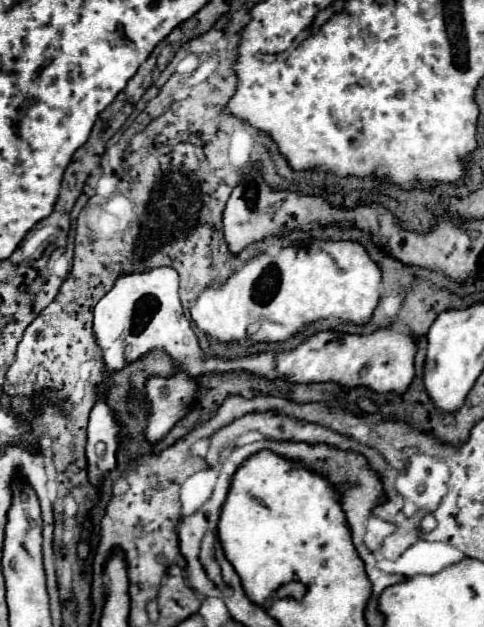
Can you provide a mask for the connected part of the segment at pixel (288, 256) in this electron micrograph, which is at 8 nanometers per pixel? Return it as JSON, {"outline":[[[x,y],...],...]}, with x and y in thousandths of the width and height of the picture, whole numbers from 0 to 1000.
{"outline":[[[653,380],[640,396],[583,396],[574,405],[541,402],[517,411],[463,453],[426,459],[401,478],[393,507],[446,542],[574,545],[661,507],[694,504],[731,517],[760,514],[785,475],[785,450],[789,431],[744,386]]]}

